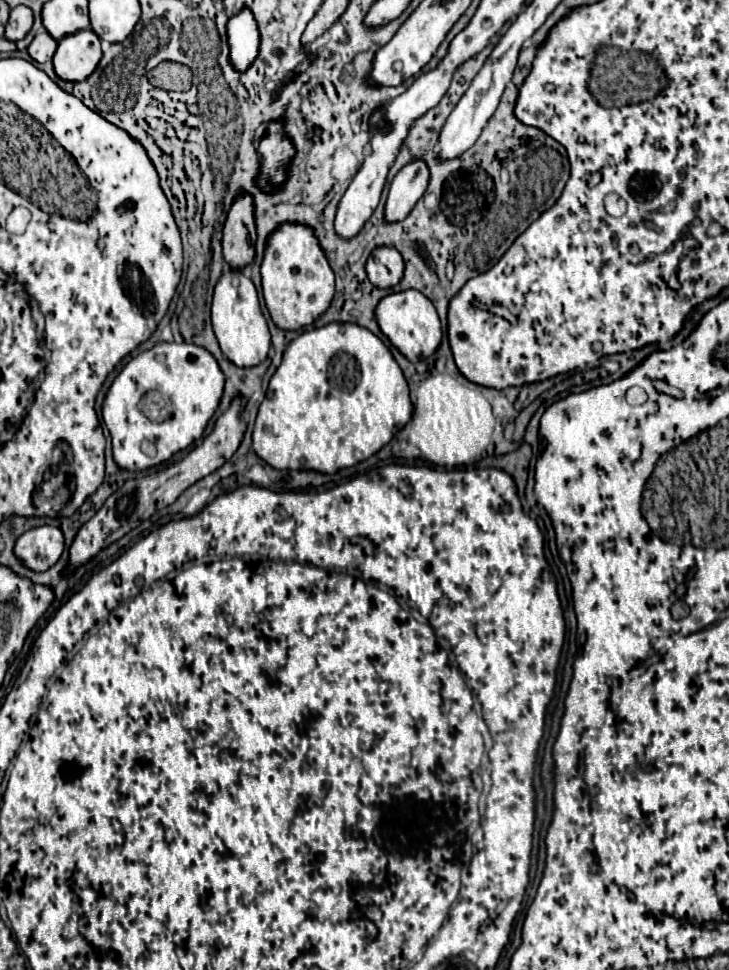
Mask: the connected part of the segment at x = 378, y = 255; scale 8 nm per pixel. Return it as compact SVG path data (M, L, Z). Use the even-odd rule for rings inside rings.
M376 246L366 260L366 274L378 288L396 286L404 272L404 260L392 246Z

